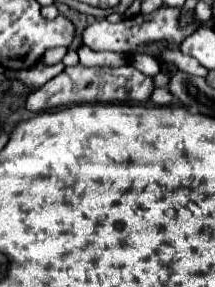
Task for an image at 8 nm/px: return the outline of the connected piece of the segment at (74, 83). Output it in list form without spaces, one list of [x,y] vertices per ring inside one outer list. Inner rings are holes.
[[[131,64],[119,68],[65,68],[59,76],[51,78],[37,92],[25,100],[25,108],[31,112],[43,112],[57,106],[71,104],[145,104],[153,92],[153,78],[141,74]]]

